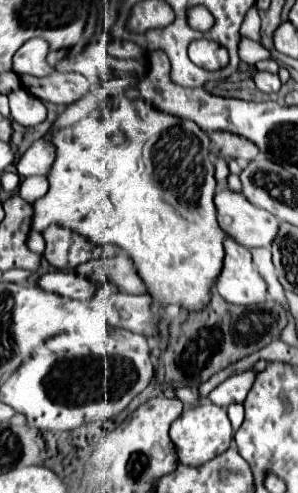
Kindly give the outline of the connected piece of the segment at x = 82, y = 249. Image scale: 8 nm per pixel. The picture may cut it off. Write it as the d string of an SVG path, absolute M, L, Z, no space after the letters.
M51 226L43 232L45 252L43 256L57 270L75 270L75 266L89 262L93 258L103 258L103 248L95 246L83 236L77 236L71 230Z

